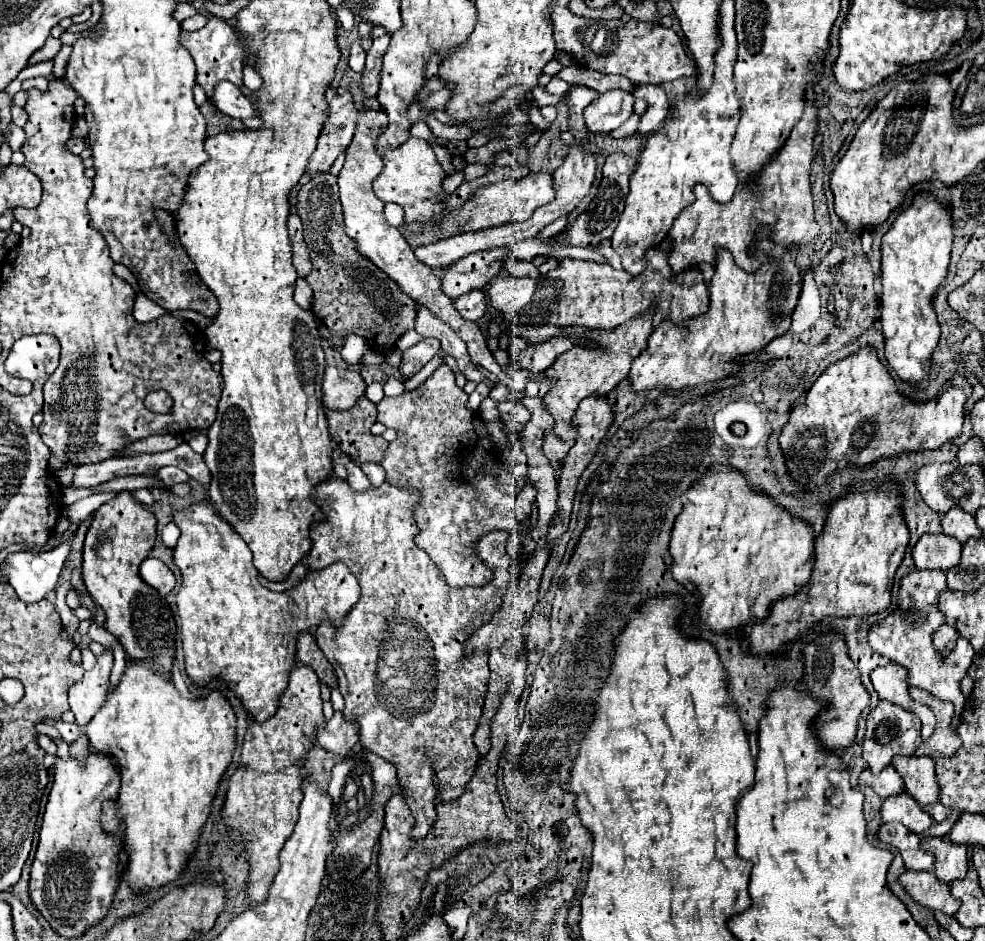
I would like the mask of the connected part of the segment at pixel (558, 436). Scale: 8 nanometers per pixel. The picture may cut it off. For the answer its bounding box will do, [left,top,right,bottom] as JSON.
[533,312,653,468]

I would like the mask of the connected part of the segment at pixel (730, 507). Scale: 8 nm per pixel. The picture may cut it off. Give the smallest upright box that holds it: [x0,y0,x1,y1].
[669,466,813,632]

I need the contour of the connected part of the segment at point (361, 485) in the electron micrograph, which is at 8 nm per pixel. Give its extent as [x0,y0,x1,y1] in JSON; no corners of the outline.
[341,456,371,492]

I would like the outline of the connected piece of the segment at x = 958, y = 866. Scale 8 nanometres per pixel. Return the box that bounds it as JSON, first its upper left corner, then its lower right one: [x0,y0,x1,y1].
[921,836,969,884]

